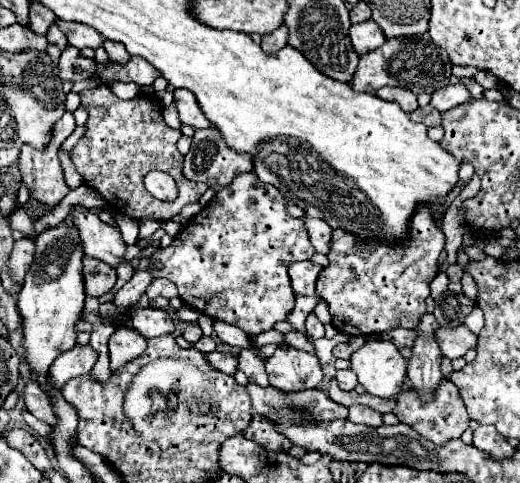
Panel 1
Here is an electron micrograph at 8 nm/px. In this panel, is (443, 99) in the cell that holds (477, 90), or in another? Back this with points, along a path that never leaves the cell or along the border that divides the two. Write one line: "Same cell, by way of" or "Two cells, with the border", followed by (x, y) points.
Two cells, with the border (450, 84), (463, 83), (469, 90), (472, 98)

